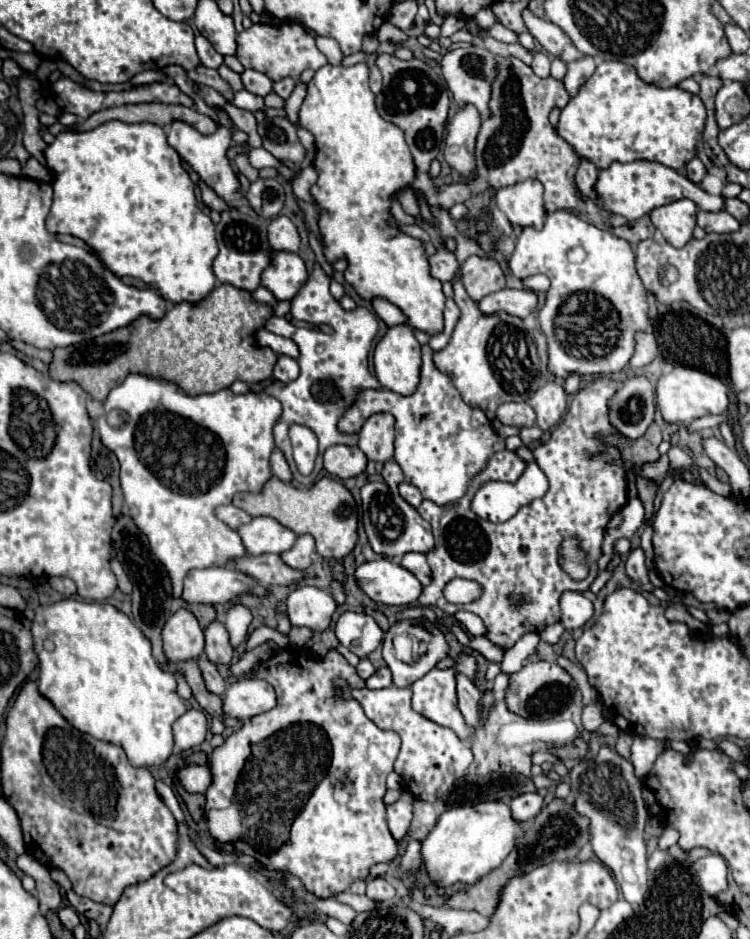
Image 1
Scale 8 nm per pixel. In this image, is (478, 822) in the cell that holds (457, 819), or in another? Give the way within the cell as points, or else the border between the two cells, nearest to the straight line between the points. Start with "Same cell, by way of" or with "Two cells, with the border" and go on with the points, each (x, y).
Same cell, by way of (467, 822)

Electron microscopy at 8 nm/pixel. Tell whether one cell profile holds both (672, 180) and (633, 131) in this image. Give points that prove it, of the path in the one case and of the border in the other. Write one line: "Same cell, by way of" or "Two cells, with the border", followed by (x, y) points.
Two cells, with the border (598, 170), (606, 169), (614, 162), (628, 163), (645, 160), (662, 163), (667, 167), (671, 167), (671, 169), (683, 171)

